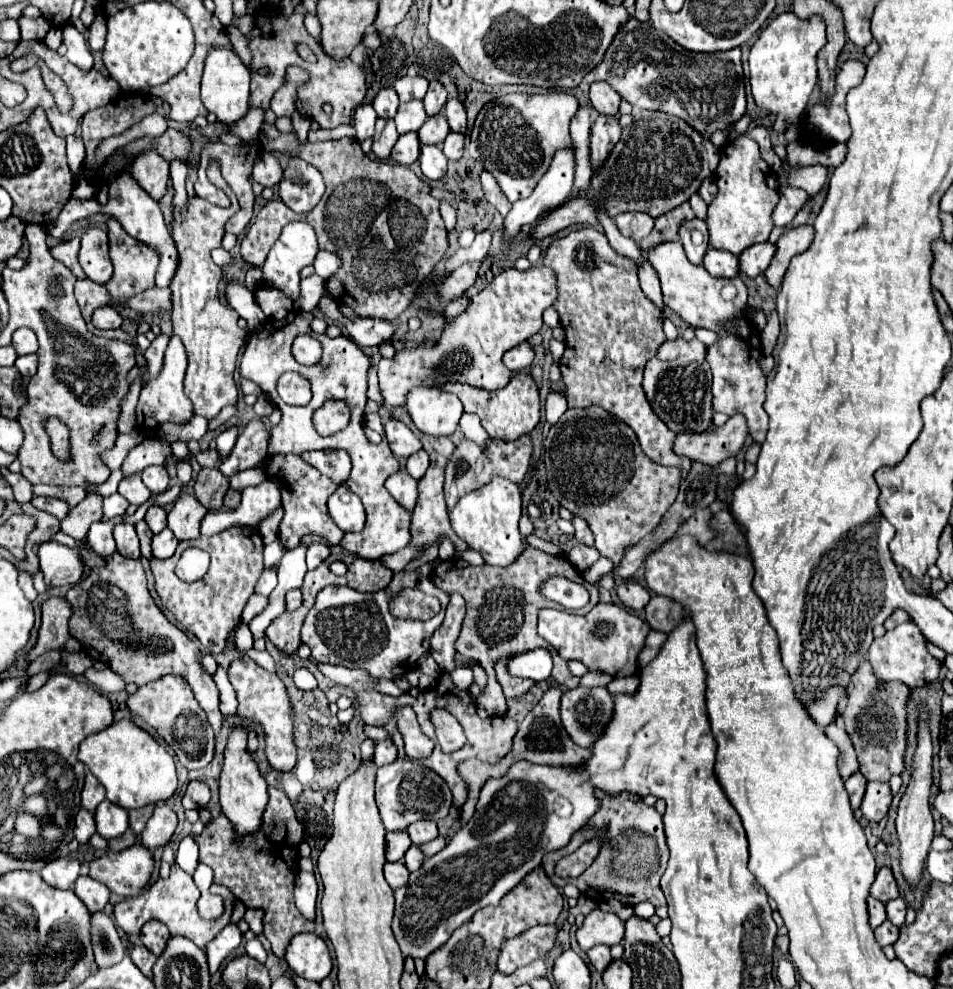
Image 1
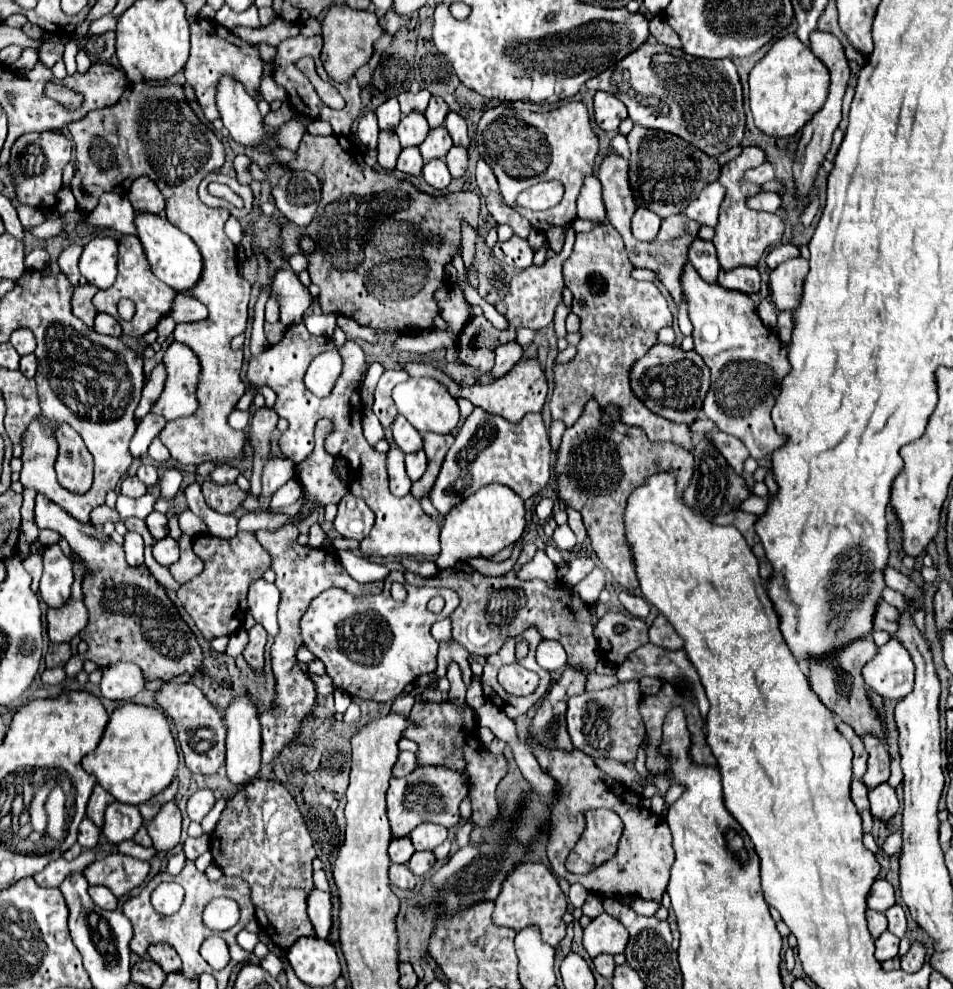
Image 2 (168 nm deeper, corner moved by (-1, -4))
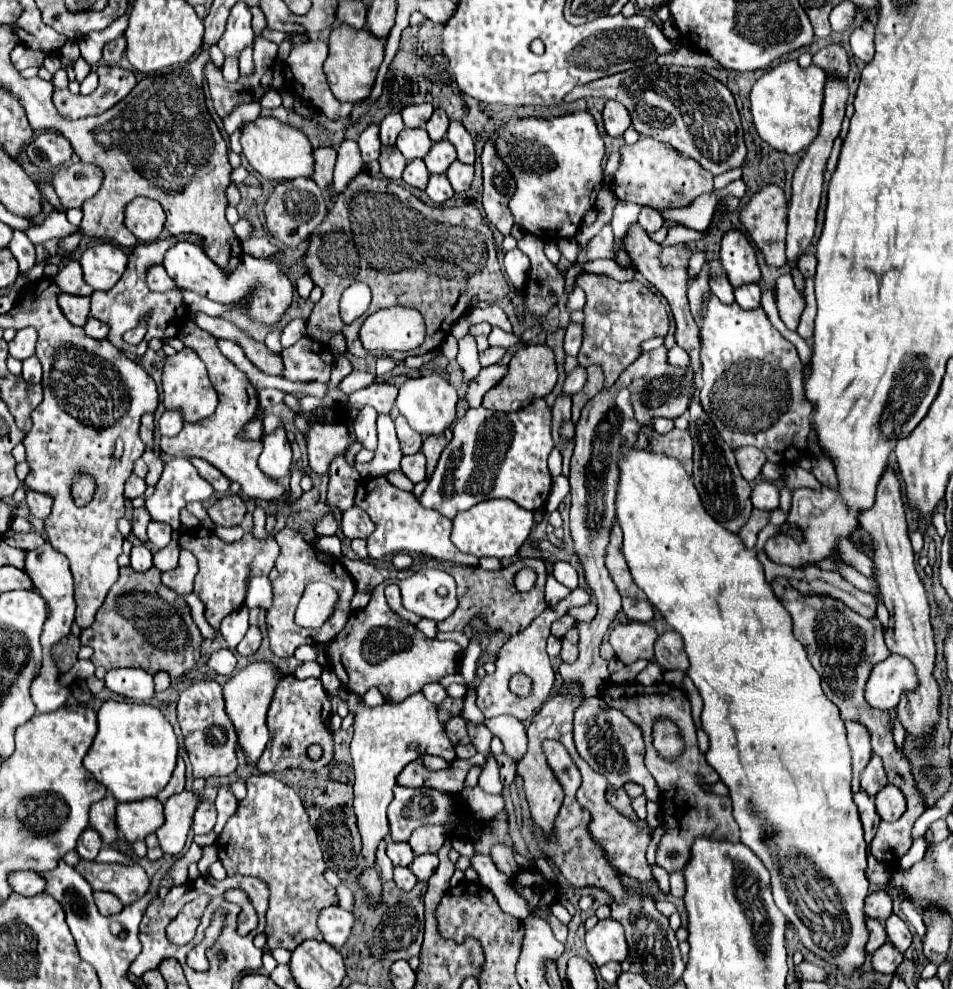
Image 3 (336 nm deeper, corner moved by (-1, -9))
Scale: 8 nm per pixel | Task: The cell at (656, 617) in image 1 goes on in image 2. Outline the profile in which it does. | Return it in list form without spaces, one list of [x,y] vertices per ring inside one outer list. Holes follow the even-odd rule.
[[[659,614],[655,618],[655,622],[649,628],[649,640],[657,646],[663,648],[681,648],[683,646],[683,638],[675,632],[675,628],[671,628],[671,624],[665,620],[663,614]]]

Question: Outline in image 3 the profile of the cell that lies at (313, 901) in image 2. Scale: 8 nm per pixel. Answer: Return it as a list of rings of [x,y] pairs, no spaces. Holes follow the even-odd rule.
[[[327,907],[319,915],[319,929],[323,933],[323,939],[331,943],[335,949],[341,949],[345,945],[345,941],[351,935],[353,923],[355,923],[353,913],[341,907]]]

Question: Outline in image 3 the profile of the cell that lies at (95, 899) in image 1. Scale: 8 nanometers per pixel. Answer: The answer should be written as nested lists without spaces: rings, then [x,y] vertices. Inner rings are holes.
[[[97,891],[93,897],[95,897],[95,903],[99,907],[99,913],[103,913],[103,915],[115,915],[123,909],[123,903],[113,893]]]

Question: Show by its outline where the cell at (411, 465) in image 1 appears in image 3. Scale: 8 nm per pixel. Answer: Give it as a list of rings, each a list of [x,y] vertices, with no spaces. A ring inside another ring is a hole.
[[[415,453],[415,455],[407,455],[403,457],[401,461],[401,471],[413,481],[413,483],[419,483],[425,479],[425,457],[423,453]]]

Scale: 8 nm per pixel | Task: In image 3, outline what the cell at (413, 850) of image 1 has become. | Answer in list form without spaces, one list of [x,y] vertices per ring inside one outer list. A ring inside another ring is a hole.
[[[427,853],[427,855],[417,855],[415,861],[413,861],[409,867],[411,867],[411,871],[415,873],[415,877],[417,877],[419,881],[427,881],[427,879],[435,873],[437,865],[439,865],[437,855]]]

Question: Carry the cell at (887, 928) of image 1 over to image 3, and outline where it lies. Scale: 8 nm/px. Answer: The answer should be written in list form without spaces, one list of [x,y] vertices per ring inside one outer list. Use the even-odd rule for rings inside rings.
[[[887,943],[879,951],[873,953],[873,969],[879,973],[895,973],[901,961],[903,961],[903,955]]]

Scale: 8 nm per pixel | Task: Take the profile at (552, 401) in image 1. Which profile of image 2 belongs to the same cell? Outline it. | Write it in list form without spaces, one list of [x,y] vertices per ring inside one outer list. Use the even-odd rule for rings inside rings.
[[[551,420],[551,426],[549,426],[549,440],[551,440],[553,452],[557,452],[557,446],[559,446],[559,442],[561,442],[563,432],[565,432],[565,426],[559,424],[559,420]]]

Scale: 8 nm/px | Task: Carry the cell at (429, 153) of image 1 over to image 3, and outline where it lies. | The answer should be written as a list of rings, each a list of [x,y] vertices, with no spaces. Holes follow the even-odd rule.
[[[431,175],[425,193],[429,195],[431,201],[445,203],[447,199],[453,197],[453,187],[451,187],[451,183],[449,183],[449,179],[445,175]]]

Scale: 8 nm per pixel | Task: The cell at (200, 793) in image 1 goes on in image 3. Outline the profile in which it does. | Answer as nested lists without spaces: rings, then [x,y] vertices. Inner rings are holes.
[[[203,801],[203,803],[197,807],[197,811],[195,811],[195,819],[193,819],[193,833],[195,833],[195,835],[205,835],[205,833],[213,831],[215,817],[217,817],[215,805],[213,805],[213,803],[209,803],[209,801]]]

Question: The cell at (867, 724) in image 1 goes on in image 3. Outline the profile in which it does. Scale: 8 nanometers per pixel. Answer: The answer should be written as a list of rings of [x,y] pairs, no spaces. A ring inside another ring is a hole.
[[[873,755],[873,759],[869,761],[869,765],[861,775],[861,789],[873,799],[885,785],[887,785],[887,777],[883,771],[883,763],[879,761],[877,755]]]

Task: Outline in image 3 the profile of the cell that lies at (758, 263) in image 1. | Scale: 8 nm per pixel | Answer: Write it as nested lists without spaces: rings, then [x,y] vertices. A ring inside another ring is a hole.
[[[813,253],[801,255],[801,259],[799,259],[799,271],[805,277],[813,277],[815,275],[815,267],[817,267],[817,257]]]

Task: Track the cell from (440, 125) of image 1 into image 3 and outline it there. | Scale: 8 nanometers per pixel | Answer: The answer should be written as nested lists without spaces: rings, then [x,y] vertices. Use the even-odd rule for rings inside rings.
[[[443,139],[431,147],[431,151],[425,155],[423,161],[425,161],[429,173],[445,173],[455,159],[457,159],[455,147],[447,139]]]

